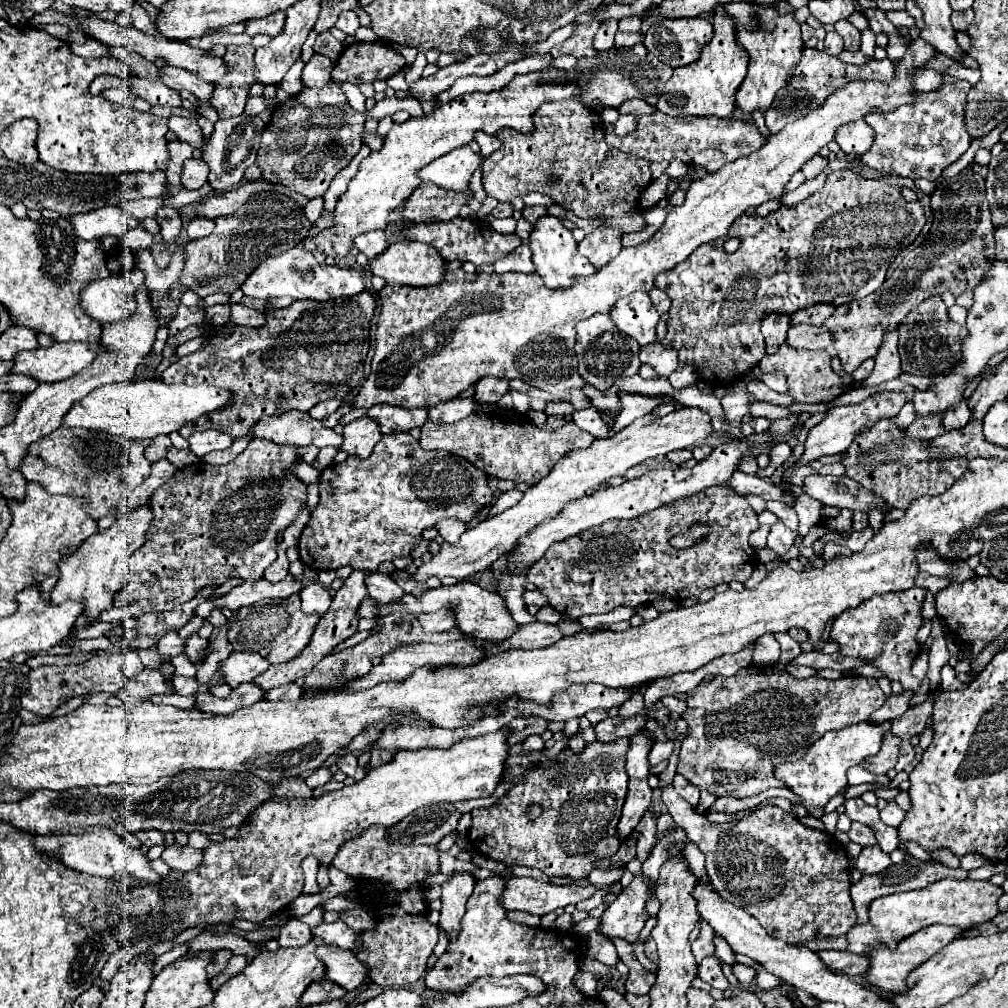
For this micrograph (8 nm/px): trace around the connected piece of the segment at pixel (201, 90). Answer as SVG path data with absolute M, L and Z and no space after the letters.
M163 66L157 70L159 72L159 80L173 88L173 90L189 90L193 92L201 102L207 102L211 98L213 92L213 84L203 82L201 78L197 78L197 74L189 74L189 70L181 70L175 66Z

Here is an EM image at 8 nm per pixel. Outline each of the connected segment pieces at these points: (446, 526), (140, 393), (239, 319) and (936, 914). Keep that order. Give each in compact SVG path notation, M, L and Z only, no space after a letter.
M447 518L437 522L437 530L445 542L457 542L457 538L467 530L467 524L455 518Z
M131 380L121 384L105 384L85 396L81 402L73 404L71 410L63 416L63 426L85 428L85 430L103 430L113 436L125 436L135 442L155 438L159 434L169 434L181 426L193 422L195 418L223 408L231 402L229 390L221 390L209 384L197 386L165 386L161 380Z
M229 302L229 306L231 306L231 322L241 324L241 326L263 326L265 324L263 312L255 308L247 308L237 302Z
M943 878L941 882L933 882L927 888L901 892L883 896L871 902L869 906L869 922L867 924L855 924L849 932L849 950L855 954L867 952L871 946L885 944L889 948L895 948L899 940L915 934L917 930L931 926L931 924L945 924L945 926L961 926L969 928L979 922L987 922L993 916L999 914L997 900L1003 896L1003 888L991 884L989 880L955 880L955 878Z

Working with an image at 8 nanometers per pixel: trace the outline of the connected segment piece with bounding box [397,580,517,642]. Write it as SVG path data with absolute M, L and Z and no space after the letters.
M467 580L457 582L453 586L439 586L433 590L427 590L425 594L421 594L421 598L413 598L411 594L405 594L405 598L401 598L401 602L397 602L401 608L405 608L409 614L419 616L419 614L427 614L427 612L437 612L441 608L449 608L455 612L455 628L459 628L463 634L475 636L475 638L485 638L485 640L493 640L493 642L501 642L507 636L511 636L517 628L517 624L513 622L505 602L495 594L489 592L477 584L471 584Z

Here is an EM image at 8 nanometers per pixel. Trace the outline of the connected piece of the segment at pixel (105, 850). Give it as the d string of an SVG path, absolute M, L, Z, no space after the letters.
M91 828L89 832L75 836L75 834L45 834L37 838L37 848L45 850L47 854L55 856L59 854L59 860L65 862L65 866L87 872L87 874L95 874L95 876L105 876L105 878L121 878L123 872L127 872L129 876L135 878L135 882L147 882L147 884L157 884L161 882L161 874L157 874L151 866L149 866L149 858L145 854L141 854L135 848L129 848L127 844L123 844L123 840L113 832L113 830L99 830L99 828Z

